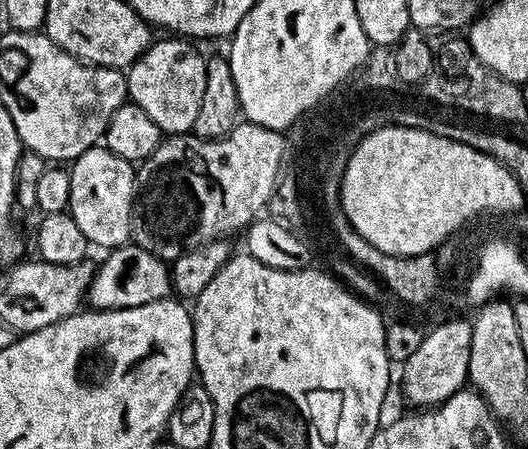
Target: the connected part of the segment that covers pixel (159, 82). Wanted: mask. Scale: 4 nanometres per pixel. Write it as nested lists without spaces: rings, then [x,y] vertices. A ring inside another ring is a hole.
[[[168,38],[149,44],[144,53],[126,69],[128,100],[137,104],[168,136],[182,136],[192,132],[198,110],[202,107],[202,93],[206,90],[205,53],[195,48],[195,43],[184,38]]]

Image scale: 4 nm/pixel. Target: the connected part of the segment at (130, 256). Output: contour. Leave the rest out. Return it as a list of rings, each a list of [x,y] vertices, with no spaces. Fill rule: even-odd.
[[[134,243],[123,244],[121,248],[113,248],[108,256],[93,271],[92,281],[88,287],[87,303],[93,309],[133,308],[146,306],[146,302],[158,302],[169,299],[173,295],[170,268],[165,261],[159,260],[150,250],[142,250]]]

